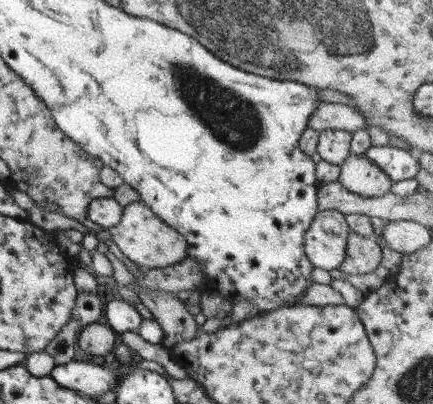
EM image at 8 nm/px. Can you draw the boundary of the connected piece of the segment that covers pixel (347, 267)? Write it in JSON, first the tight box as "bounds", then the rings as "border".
{"bounds":[339,231,382,274],"border":[[[349,231],[346,256],[339,266],[345,274],[368,274],[379,267],[382,260],[380,245],[375,238],[364,237]]]}

